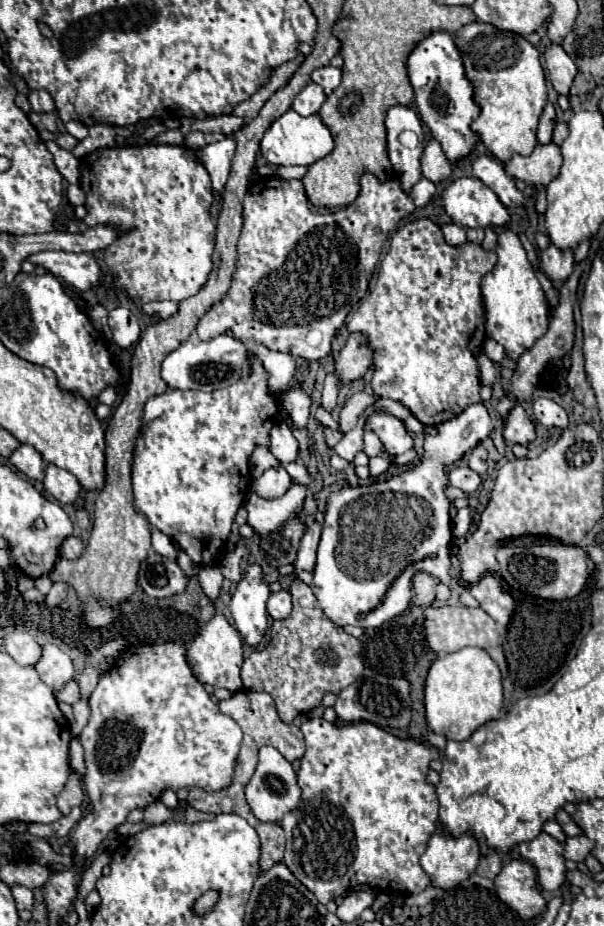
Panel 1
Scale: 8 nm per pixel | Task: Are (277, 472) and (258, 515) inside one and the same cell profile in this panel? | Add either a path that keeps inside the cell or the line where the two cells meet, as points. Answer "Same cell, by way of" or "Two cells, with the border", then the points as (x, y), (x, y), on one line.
Two cells, with the border (251, 489), (263, 499), (276, 499), (284, 495), (289, 485), (293, 482)

